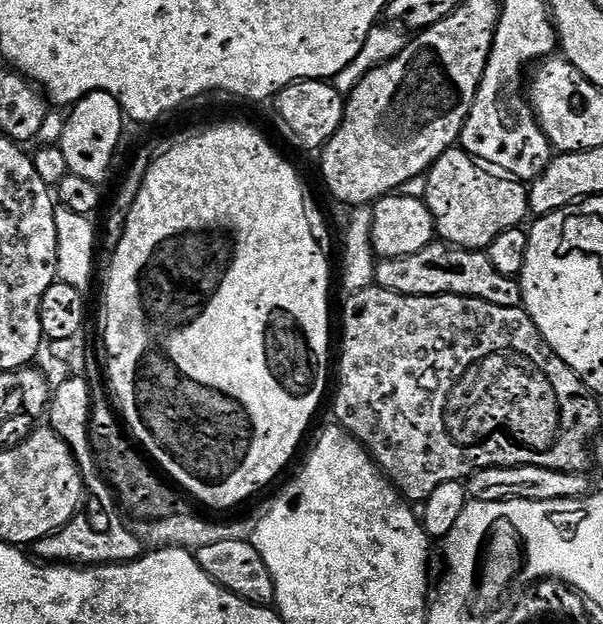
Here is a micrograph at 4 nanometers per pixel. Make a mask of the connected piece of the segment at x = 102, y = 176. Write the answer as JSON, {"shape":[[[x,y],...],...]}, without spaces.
{"shape":[[[91,93],[71,106],[68,122],[60,133],[58,148],[66,157],[72,177],[81,176],[96,186],[103,186],[108,177],[108,168],[116,157],[116,148],[124,137],[126,114],[118,99],[109,93]]]}

